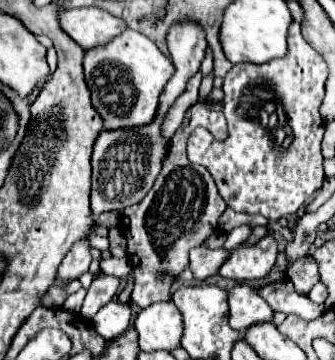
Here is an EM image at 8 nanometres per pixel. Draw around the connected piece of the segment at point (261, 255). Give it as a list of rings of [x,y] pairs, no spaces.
[[[268,235],[256,245],[238,245],[230,253],[228,261],[220,267],[220,275],[226,279],[234,279],[238,283],[256,281],[272,271],[276,257],[276,241]]]

